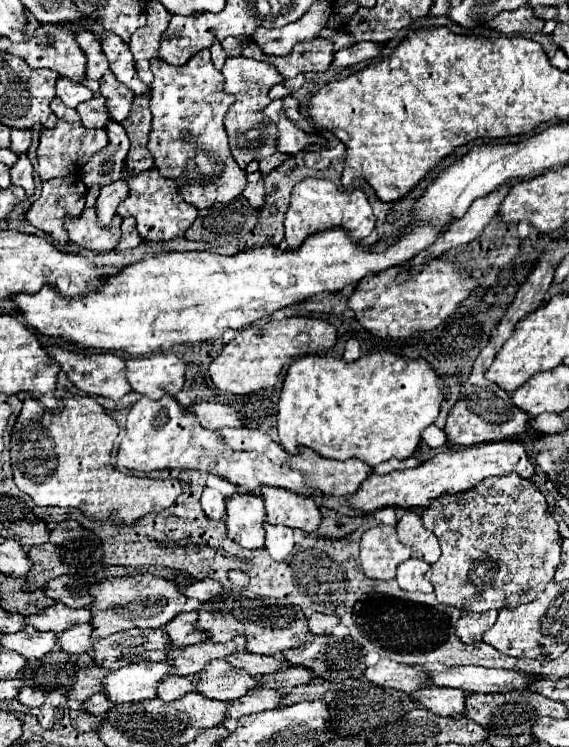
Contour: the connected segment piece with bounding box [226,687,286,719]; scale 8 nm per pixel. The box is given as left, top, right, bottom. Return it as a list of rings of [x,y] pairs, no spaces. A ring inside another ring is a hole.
[[[262,687],[258,691],[252,691],[252,693],[244,695],[242,699],[230,701],[226,717],[236,719],[236,717],[242,717],[242,715],[250,715],[250,713],[258,713],[258,711],[264,711],[264,709],[280,707],[284,697],[286,697],[286,693],[282,693],[282,691],[272,691],[268,687]]]

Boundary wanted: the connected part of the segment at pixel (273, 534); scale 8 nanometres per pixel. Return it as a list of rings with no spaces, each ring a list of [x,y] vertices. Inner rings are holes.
[[[264,523],[264,529],[266,529],[266,545],[264,547],[272,555],[272,559],[284,561],[294,547],[292,529],[282,527],[282,525],[270,525],[270,523]]]

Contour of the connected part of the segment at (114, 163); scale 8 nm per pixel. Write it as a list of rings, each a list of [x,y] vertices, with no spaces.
[[[110,121],[106,125],[106,131],[110,143],[82,167],[82,181],[86,183],[86,187],[104,187],[120,179],[120,171],[130,149],[130,139],[126,135],[126,129],[118,121]]]

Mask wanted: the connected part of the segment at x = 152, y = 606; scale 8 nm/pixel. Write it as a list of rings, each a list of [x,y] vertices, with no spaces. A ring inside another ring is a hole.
[[[142,573],[134,577],[104,579],[94,587],[90,587],[90,593],[94,597],[94,603],[90,605],[94,615],[92,619],[94,637],[108,637],[132,627],[142,627],[142,629],[164,627],[170,619],[182,613],[184,603],[188,599],[176,581],[150,575],[150,573]]]

